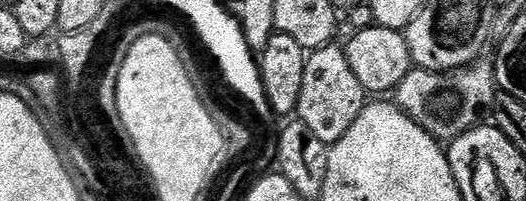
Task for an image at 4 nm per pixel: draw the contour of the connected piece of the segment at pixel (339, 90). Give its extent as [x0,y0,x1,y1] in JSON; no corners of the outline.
[296,45,368,145]

